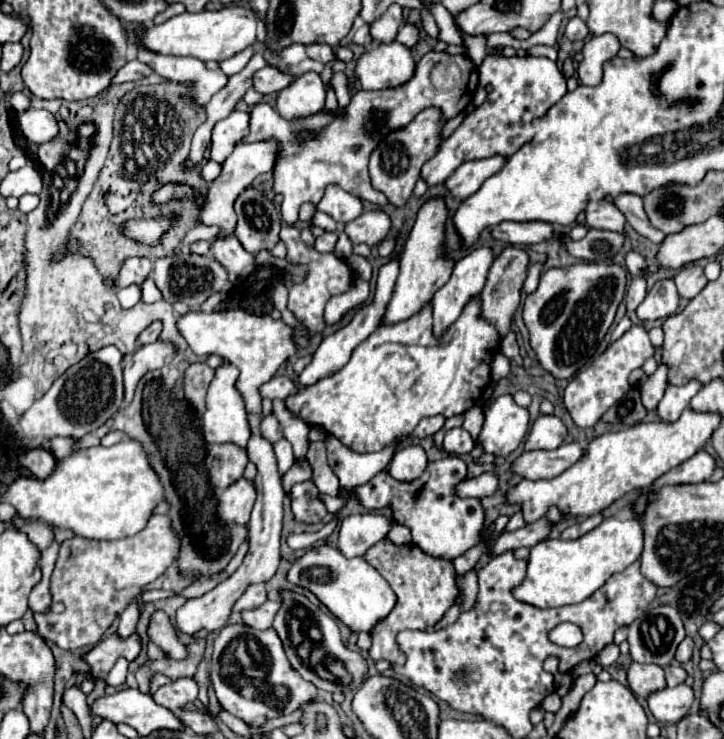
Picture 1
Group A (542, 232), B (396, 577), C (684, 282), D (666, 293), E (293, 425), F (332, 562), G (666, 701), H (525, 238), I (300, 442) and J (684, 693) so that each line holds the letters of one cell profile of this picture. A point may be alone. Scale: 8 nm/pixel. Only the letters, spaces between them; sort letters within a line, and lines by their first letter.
A H
B
C
D
E I
F
G J

